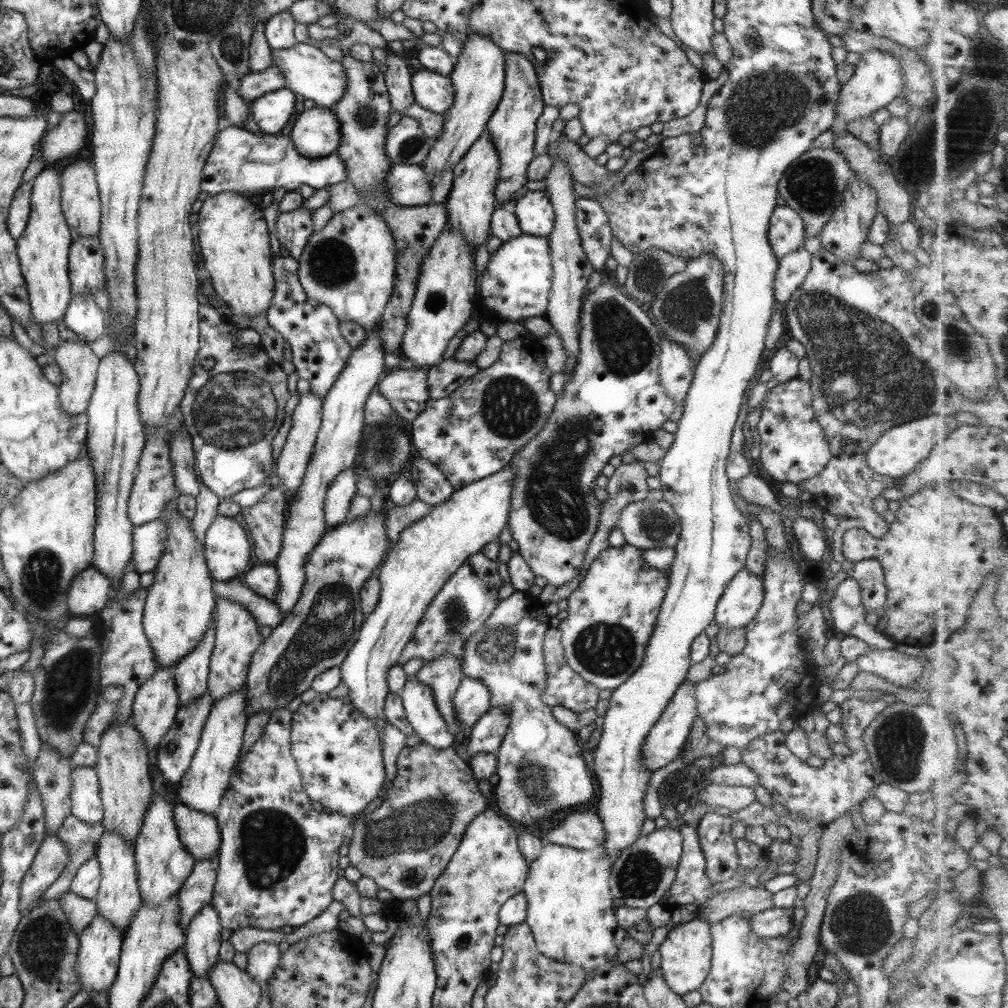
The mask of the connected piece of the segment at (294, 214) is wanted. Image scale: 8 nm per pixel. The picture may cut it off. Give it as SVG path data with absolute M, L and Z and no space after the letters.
M297 207L286 213L278 213L276 232L280 246L289 252L289 257L297 260L308 236L313 232L311 211Z

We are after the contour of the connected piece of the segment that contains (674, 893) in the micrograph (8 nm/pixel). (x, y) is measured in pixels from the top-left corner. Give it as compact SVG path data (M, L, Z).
M680 823L679 830L682 851L675 878L658 904L670 908L691 904L699 908L719 893L710 892L712 885L705 877L705 859L697 842L696 828L691 827L691 824Z

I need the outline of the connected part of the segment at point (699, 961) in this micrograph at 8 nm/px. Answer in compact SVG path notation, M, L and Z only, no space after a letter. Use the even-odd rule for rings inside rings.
M695 917L689 922L669 925L665 940L659 946L660 970L664 983L680 997L691 990L697 990L710 969L711 934L710 923Z

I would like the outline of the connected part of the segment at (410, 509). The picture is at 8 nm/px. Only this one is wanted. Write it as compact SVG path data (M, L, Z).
M415 499L414 502L407 506L394 507L384 513L385 536L388 538L388 550L394 545L401 530L405 526L409 526L409 524L415 522L415 520L423 518L430 508L431 506L427 506L420 500Z

